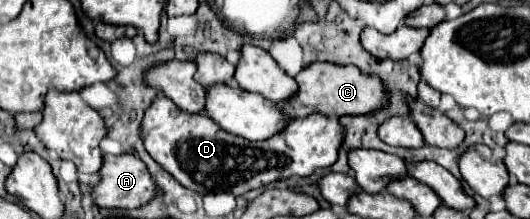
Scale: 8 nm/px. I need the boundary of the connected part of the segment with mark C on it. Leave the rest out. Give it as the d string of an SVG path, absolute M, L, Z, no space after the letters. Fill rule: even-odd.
M313 63L307 69L303 69L297 77L299 93L293 97L293 101L285 101L281 105L283 113L289 119L305 117L311 113L323 113L329 117L341 117L341 115L367 115L373 111L381 111L389 105L389 93L385 89L385 83L377 75L365 75L357 67L349 65L335 65L335 63Z

